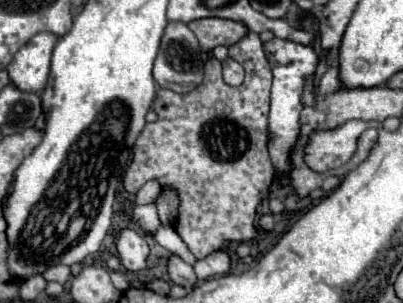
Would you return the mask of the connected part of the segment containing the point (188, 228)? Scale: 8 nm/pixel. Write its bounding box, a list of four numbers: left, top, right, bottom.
[124,32,276,258]

